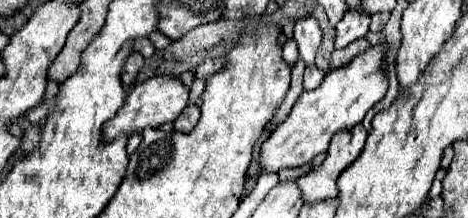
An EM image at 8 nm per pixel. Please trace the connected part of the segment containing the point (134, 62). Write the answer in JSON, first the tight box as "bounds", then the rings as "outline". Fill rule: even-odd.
{"bounds":[120,53,144,85],"outline":[[[130,53],[128,59],[126,59],[126,63],[124,63],[124,67],[122,67],[122,77],[120,77],[122,83],[124,85],[132,85],[134,77],[142,69],[142,65],[144,65],[144,57],[140,53]]]}

